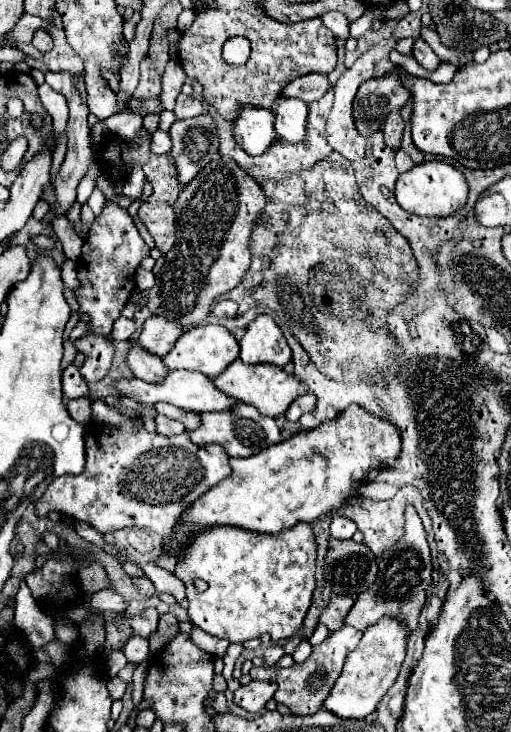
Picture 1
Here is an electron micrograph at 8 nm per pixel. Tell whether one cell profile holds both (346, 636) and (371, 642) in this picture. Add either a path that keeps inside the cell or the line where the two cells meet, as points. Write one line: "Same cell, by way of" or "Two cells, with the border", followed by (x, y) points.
Two cells, with the border (323, 709), (324, 700), (330, 695), (331, 689), (342, 673), (346, 656), (358, 647), (363, 633)

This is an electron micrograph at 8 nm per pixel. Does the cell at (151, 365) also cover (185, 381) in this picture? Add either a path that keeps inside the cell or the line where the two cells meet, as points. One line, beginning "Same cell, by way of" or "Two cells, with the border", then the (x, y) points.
Two cells, with the border (133, 377), (139, 378), (140, 380), (144, 380), (144, 382), (156, 383), (161, 382), (166, 377), (166, 374), (169, 374), (169, 371)

